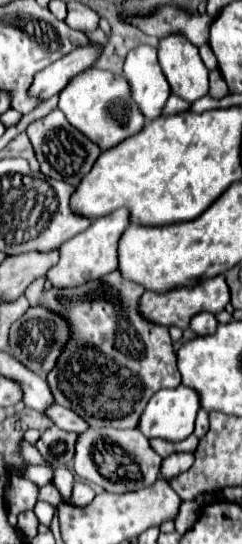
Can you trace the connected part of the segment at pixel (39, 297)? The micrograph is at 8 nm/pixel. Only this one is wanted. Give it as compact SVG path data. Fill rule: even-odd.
M118 270L94 280L86 282L82 286L74 288L50 288L42 290L44 280L36 278L24 292L24 296L30 300L30 304L42 304L50 306L50 310L64 310L64 314L70 314L70 322L78 326L78 338L66 346L66 354L58 358L58 366L48 374L48 386L52 390L52 396L58 404L72 408L78 416L82 416L90 426L114 426L114 428L136 428L138 418L150 400L150 396L162 388L176 388L180 386L180 374L176 368L176 354L172 350L170 334L164 326L150 326L150 322L142 322L138 318L138 310L134 310L134 302L138 302L138 294L144 290L134 284L126 282Z

